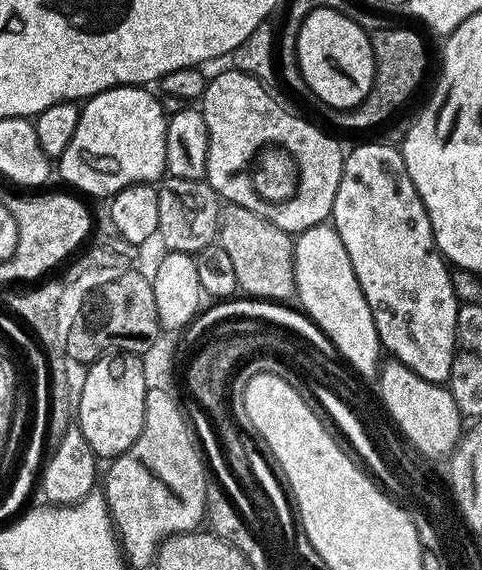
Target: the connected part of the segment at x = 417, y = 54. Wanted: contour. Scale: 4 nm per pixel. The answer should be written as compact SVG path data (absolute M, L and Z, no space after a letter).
M389 25L369 34L373 47L374 75L372 89L362 102L366 106L366 129L386 123L410 98L426 71L426 47L412 29Z

